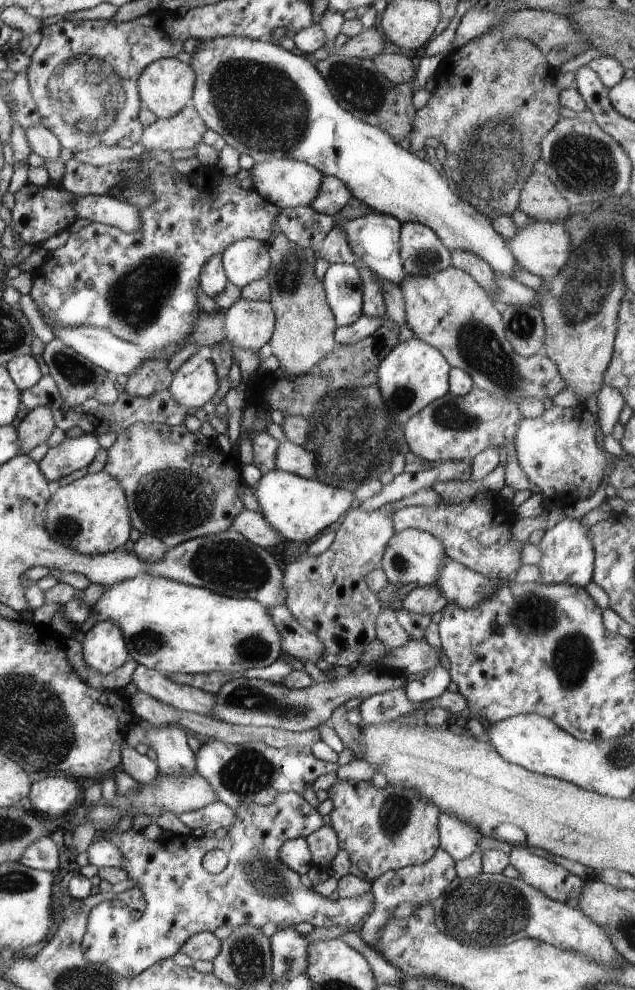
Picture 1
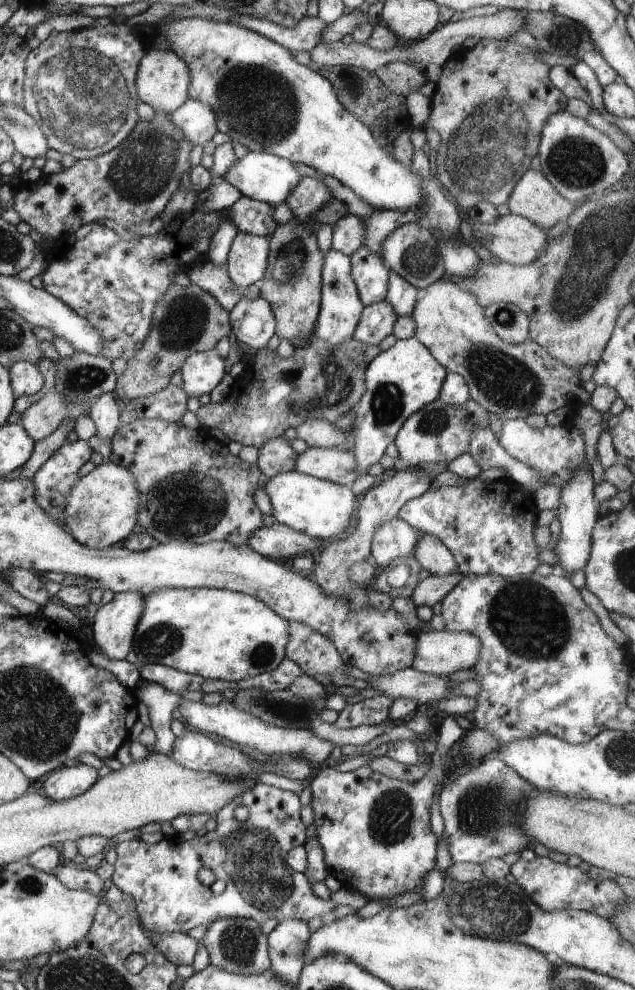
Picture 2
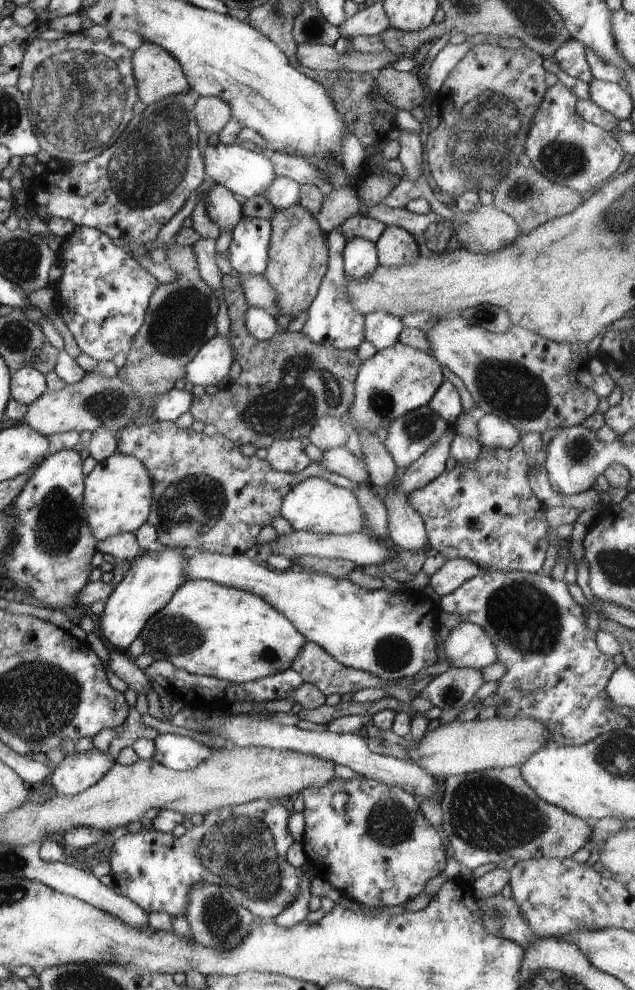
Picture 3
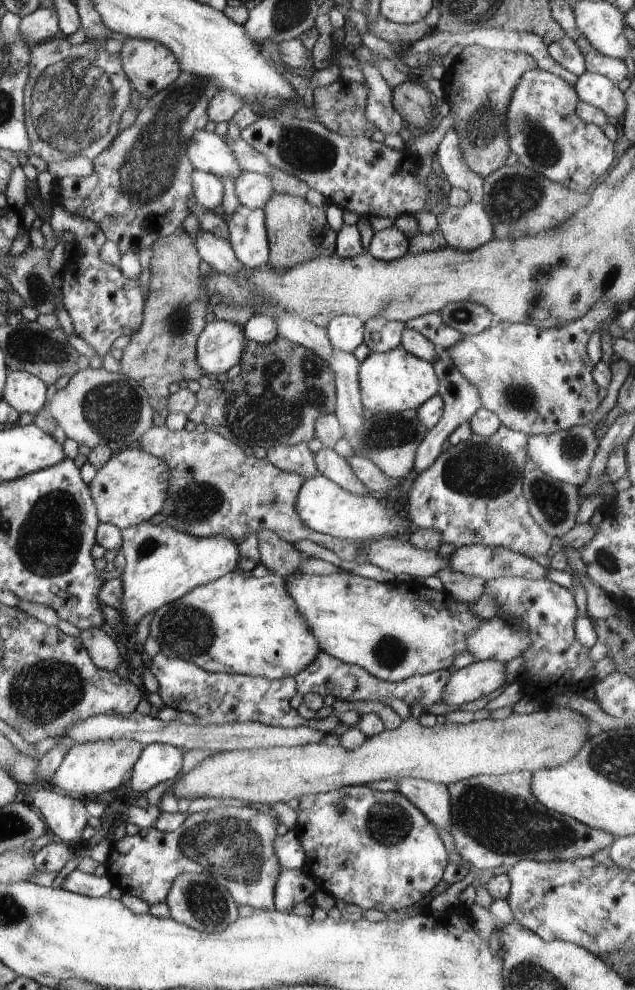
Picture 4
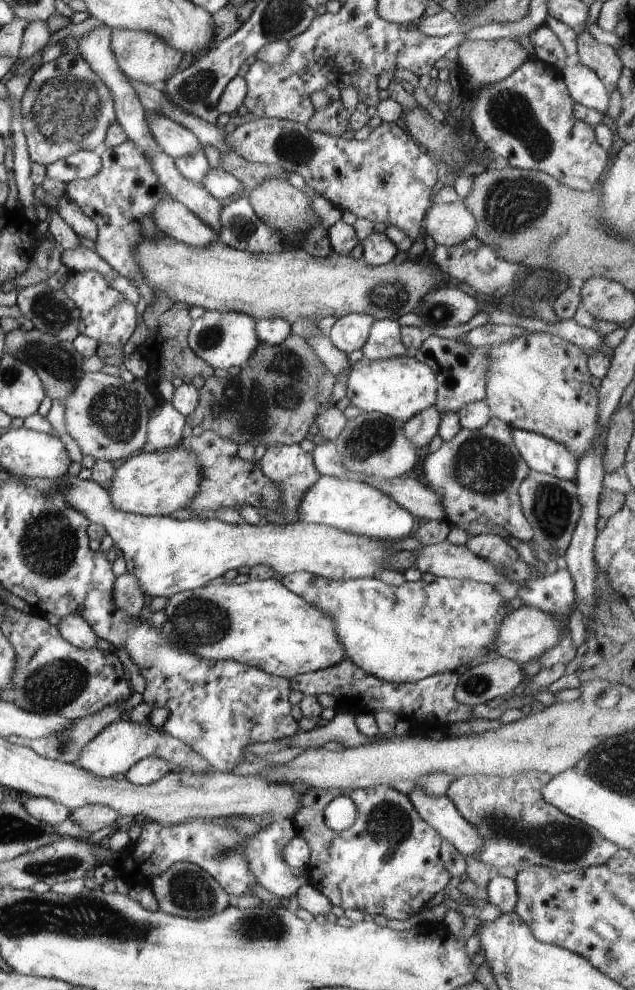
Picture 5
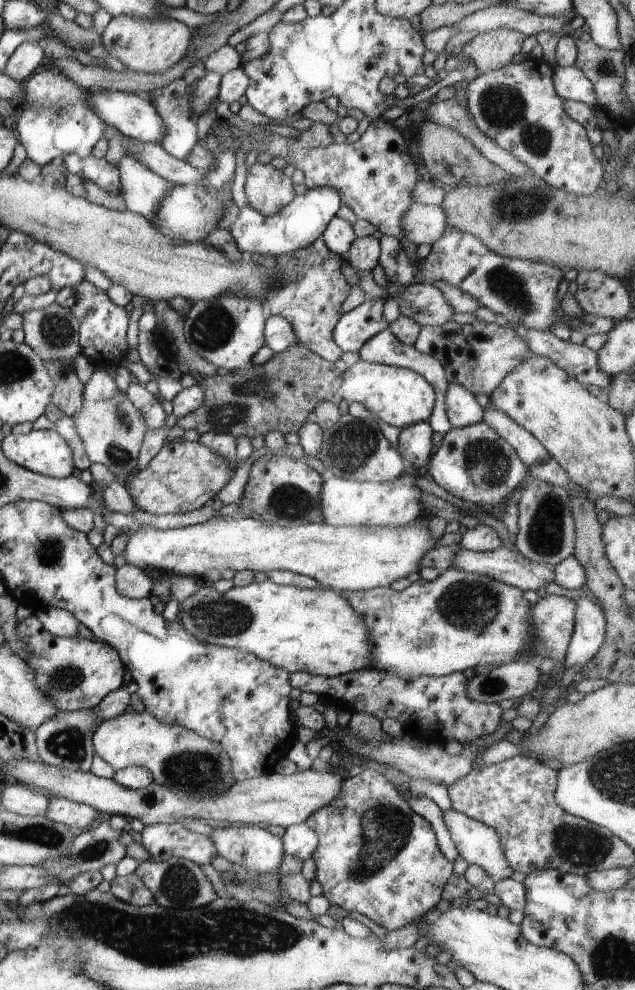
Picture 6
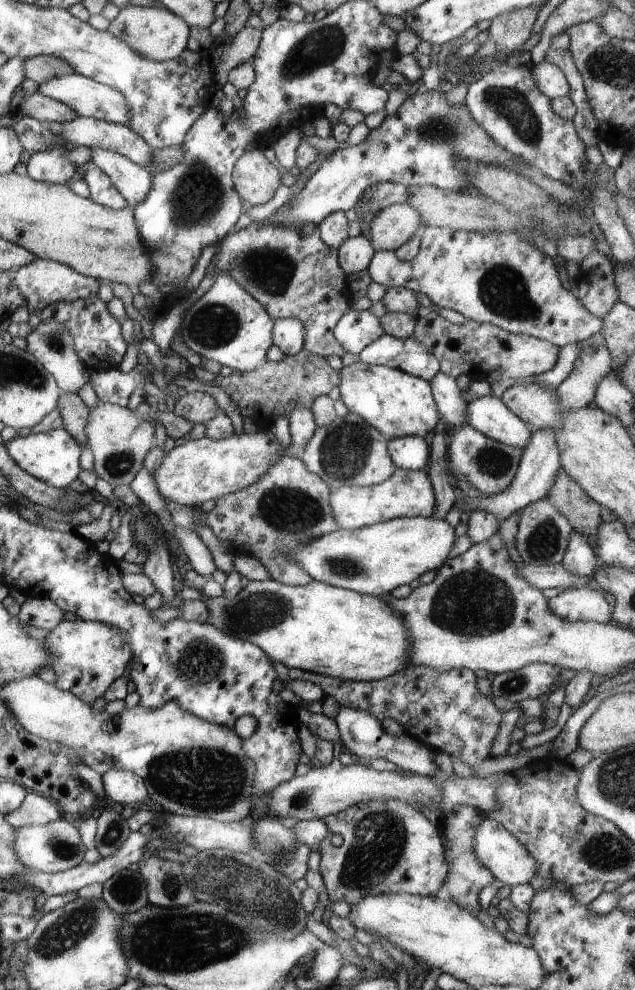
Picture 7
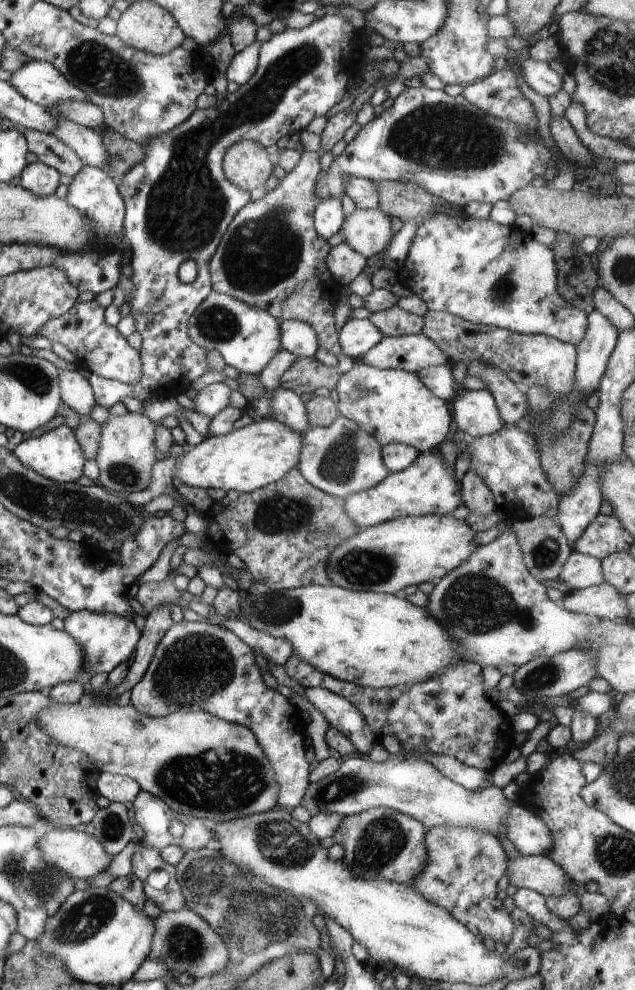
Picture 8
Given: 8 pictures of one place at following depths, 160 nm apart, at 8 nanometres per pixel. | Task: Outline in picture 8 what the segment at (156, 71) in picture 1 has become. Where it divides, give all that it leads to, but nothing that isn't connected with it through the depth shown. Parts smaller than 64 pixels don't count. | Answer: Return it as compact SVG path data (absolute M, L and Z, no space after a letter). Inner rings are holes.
M150 1L134 2L121 13L117 20L117 36L134 49L156 55L170 54L186 40L186 34L176 24L172 14Z

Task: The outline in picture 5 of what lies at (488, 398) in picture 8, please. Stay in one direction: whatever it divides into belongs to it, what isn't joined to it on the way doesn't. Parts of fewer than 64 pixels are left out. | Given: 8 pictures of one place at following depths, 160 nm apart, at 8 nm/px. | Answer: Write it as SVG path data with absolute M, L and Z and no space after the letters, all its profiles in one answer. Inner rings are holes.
M512 429L514 445L531 471L574 481L580 458L564 444L534 432Z

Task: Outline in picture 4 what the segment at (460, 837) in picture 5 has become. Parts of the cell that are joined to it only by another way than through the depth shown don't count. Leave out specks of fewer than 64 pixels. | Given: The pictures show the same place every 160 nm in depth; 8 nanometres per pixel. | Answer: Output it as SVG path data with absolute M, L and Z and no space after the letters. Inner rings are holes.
M396 778L396 782L399 794L408 798L433 826L448 831L452 826L452 810L446 785L412 778Z

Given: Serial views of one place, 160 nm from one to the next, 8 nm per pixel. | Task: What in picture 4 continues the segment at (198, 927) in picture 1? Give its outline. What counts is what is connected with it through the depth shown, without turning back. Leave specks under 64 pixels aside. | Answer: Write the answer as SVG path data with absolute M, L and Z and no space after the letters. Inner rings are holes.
M221 806L212 808L208 812L190 814L180 828L172 833L160 832L156 828L142 828L136 836L124 836L111 846L110 858L105 863L107 878L113 886L120 888L123 894L140 898L152 904L164 904L169 896L174 880L184 873L200 873L205 871L225 885L238 906L250 906L254 910L268 910L275 906L274 890L280 872L284 870L274 856L274 838L277 826L280 824L272 814L270 808L257 806Z

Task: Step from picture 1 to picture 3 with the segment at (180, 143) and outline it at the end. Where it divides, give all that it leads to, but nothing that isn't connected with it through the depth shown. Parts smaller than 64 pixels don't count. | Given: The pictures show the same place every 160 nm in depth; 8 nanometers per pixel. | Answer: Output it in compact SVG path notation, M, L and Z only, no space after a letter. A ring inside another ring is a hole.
M199 96L195 102L194 118L208 137L231 125L229 121L232 117L230 105L221 98Z

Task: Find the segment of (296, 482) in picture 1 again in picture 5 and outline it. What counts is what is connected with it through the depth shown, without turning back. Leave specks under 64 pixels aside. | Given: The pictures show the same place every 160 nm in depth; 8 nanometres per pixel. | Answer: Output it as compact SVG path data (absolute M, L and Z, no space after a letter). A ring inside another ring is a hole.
M321 475L303 494L298 506L298 519L304 524L320 524L348 534L388 541L400 541L400 538L413 532L419 523L408 510L398 506L378 488L328 475Z

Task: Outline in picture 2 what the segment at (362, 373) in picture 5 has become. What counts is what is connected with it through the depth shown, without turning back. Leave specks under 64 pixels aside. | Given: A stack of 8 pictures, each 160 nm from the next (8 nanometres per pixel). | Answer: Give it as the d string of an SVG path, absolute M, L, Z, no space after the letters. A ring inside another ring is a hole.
M415 336L398 339L393 346L379 352L365 368L365 393L352 410L351 447L357 458L359 476L385 455L406 419L439 398L448 371L430 354Z

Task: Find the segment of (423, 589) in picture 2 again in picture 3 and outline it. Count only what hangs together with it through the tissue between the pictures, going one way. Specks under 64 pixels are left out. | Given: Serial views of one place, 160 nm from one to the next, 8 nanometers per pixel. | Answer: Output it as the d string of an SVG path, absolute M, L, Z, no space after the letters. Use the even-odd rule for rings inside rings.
M448 559L430 578L430 588L441 598L454 592L461 584L479 575L484 569L470 559Z

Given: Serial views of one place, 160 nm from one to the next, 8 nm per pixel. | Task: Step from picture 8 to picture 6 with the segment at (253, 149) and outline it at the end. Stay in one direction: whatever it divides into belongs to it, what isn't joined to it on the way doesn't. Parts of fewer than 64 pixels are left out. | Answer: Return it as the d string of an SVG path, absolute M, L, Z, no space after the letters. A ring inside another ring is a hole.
M258 161L252 164L245 187L247 204L264 216L274 216L296 198L291 178L270 163L264 165Z

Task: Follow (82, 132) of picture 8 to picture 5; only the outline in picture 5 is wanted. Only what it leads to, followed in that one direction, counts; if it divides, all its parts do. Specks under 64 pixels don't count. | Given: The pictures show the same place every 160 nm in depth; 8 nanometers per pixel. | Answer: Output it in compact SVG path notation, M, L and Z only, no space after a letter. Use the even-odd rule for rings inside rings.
M162 198L156 204L151 220L164 235L196 248L220 240L212 226L202 222L196 214L189 212L186 206L174 198Z

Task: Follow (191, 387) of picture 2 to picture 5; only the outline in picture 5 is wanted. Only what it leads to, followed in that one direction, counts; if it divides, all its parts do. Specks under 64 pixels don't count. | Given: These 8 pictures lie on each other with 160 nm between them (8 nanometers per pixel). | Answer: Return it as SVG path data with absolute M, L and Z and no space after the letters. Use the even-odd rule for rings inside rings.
M206 310L192 324L188 336L190 349L211 368L227 370L235 366L244 367L259 344L256 322L256 319L246 314Z

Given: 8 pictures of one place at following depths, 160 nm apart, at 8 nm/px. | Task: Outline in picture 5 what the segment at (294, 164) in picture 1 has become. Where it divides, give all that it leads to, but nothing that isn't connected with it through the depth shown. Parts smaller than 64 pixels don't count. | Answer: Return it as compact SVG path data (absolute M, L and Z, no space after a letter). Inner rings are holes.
M156 113L146 114L150 135L154 141L162 148L162 151L170 158L176 160L180 156L196 156L196 152L204 154L204 144L198 140L194 132L184 128L182 124L177 124L174 120L156 116Z

